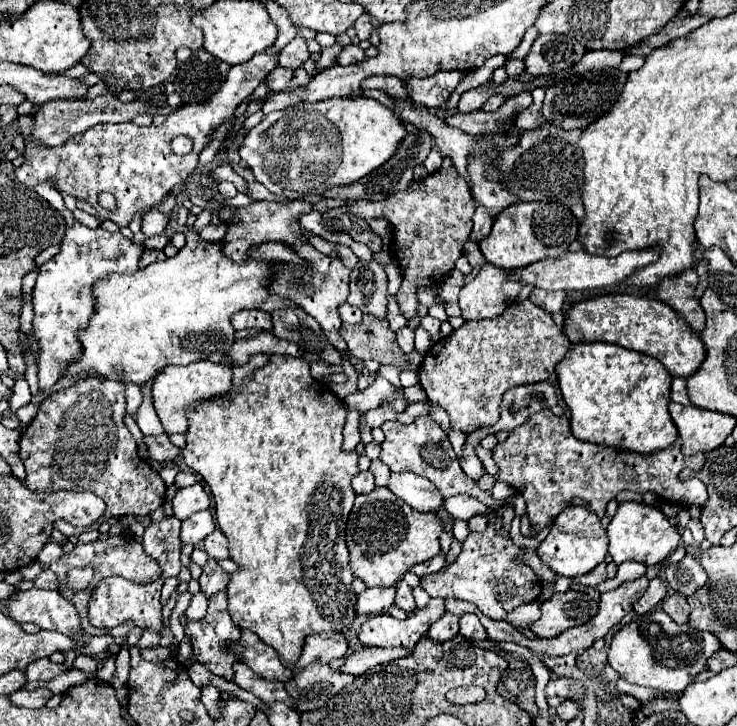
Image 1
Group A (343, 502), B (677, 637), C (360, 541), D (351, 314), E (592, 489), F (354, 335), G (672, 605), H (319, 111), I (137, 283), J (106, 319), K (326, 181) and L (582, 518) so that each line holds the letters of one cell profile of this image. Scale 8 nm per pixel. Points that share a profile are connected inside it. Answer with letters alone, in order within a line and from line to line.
A
B
C
D
E
F
G
H K
I J
L

